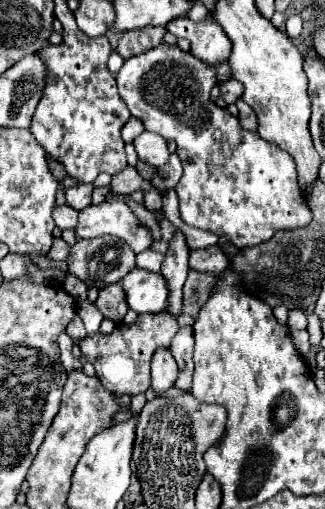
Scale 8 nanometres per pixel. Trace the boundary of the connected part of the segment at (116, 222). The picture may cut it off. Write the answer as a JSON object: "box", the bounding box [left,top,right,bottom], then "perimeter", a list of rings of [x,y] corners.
{"box":[76,200,152,254],"perimeter":[[[122,200],[90,204],[80,210],[80,224],[76,228],[76,238],[98,238],[98,236],[118,236],[124,240],[134,254],[144,252],[152,244],[150,228],[144,226],[130,208],[124,208]]]}

